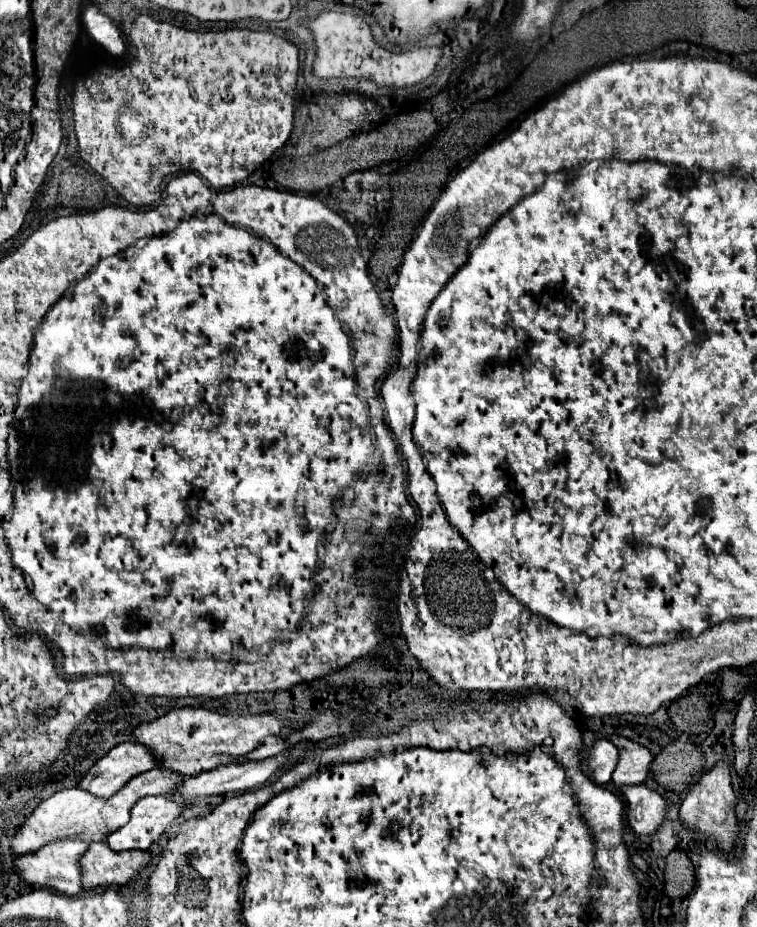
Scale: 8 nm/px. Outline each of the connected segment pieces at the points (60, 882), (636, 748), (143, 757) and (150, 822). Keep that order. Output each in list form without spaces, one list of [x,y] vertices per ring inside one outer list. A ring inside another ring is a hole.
[[[62,838],[62,842],[52,842],[36,850],[36,854],[28,854],[16,860],[16,868],[20,870],[20,878],[28,884],[36,884],[42,888],[54,888],[58,892],[66,892],[70,896],[78,896],[84,886],[80,886],[80,854],[88,850],[90,842],[84,838]]]
[[[616,734],[606,736],[606,740],[612,740],[612,744],[620,750],[620,762],[616,764],[616,770],[612,774],[614,784],[616,786],[642,784],[646,780],[648,766],[652,762],[652,754],[648,752],[648,748]]]
[[[124,742],[100,758],[78,786],[96,796],[108,798],[136,774],[148,772],[158,766],[160,760],[150,748],[144,748],[144,744],[138,742]]]
[[[146,796],[134,804],[130,822],[110,834],[106,842],[116,852],[148,850],[186,808],[186,804],[174,802],[170,796]]]

